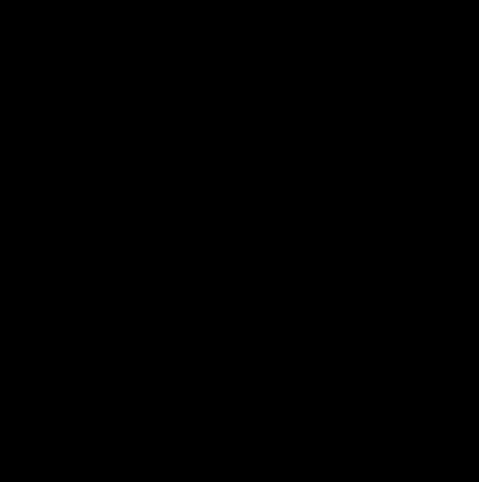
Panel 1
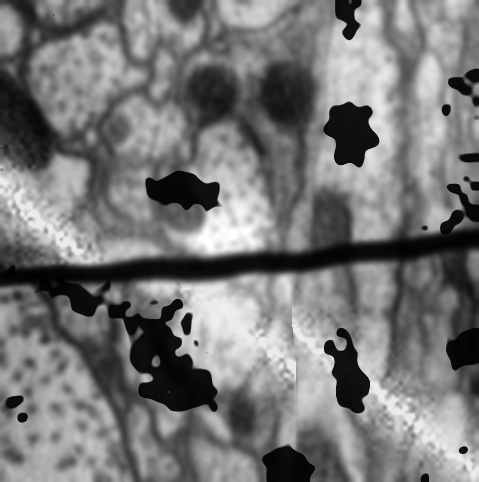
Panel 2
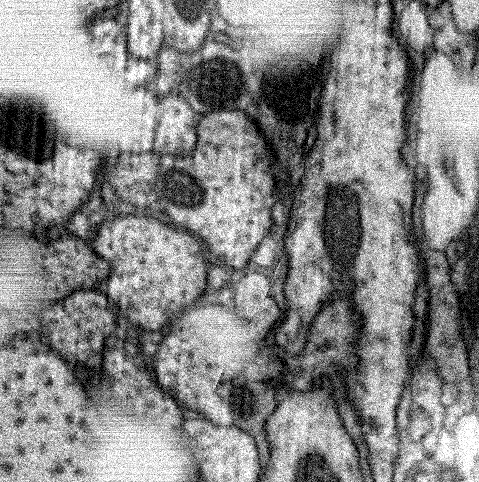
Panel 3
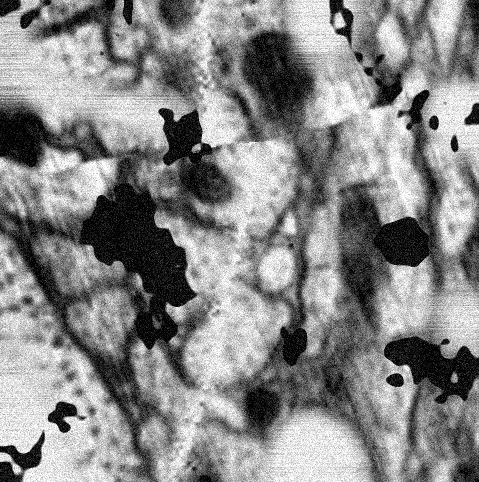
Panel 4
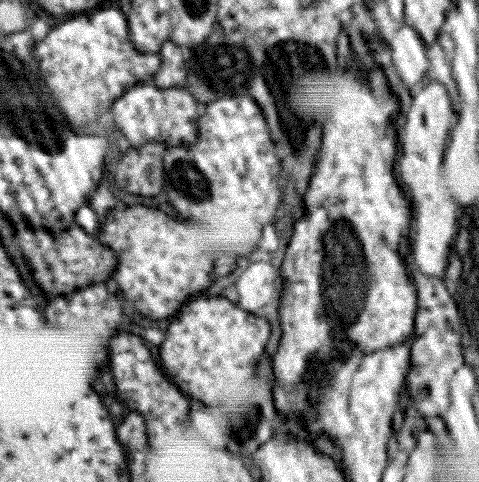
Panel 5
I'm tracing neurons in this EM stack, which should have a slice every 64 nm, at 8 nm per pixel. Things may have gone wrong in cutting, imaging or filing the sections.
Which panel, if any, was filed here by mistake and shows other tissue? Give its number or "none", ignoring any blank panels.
none

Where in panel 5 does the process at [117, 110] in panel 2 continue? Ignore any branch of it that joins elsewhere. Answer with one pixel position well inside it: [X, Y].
[144, 114]

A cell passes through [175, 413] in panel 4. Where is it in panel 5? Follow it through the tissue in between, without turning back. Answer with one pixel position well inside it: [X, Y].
[141, 387]

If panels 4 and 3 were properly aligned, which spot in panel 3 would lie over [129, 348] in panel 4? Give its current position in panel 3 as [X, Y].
[105, 357]

